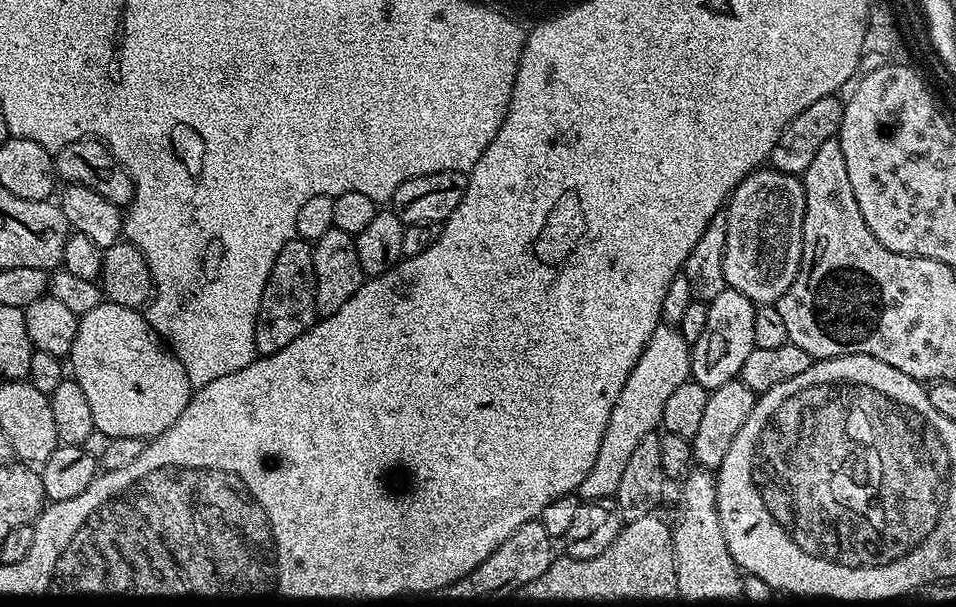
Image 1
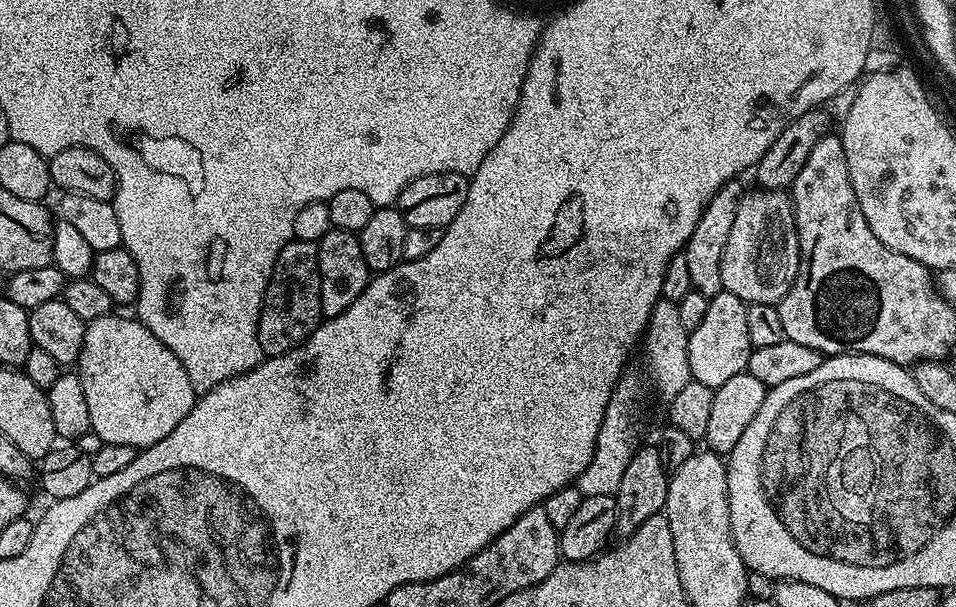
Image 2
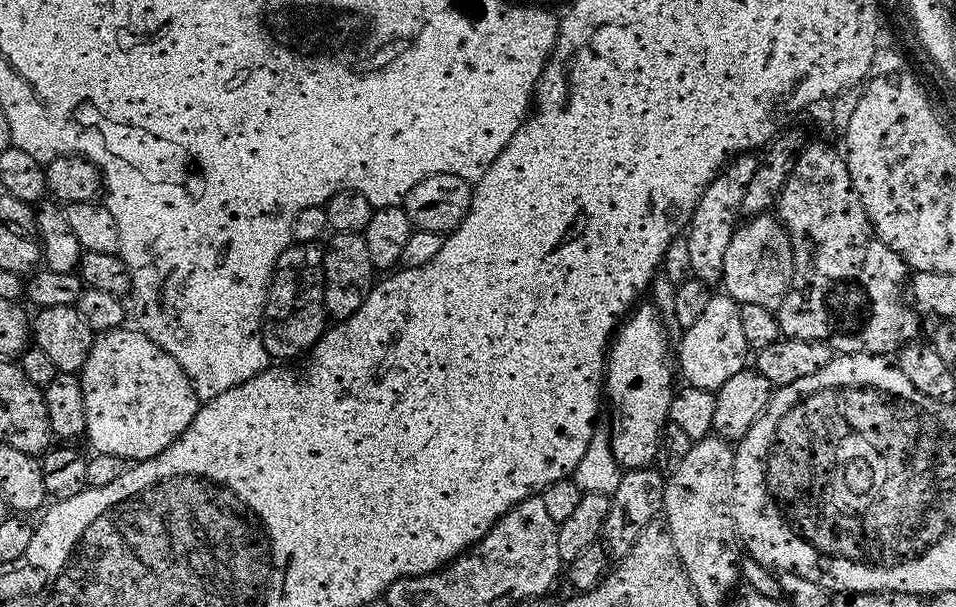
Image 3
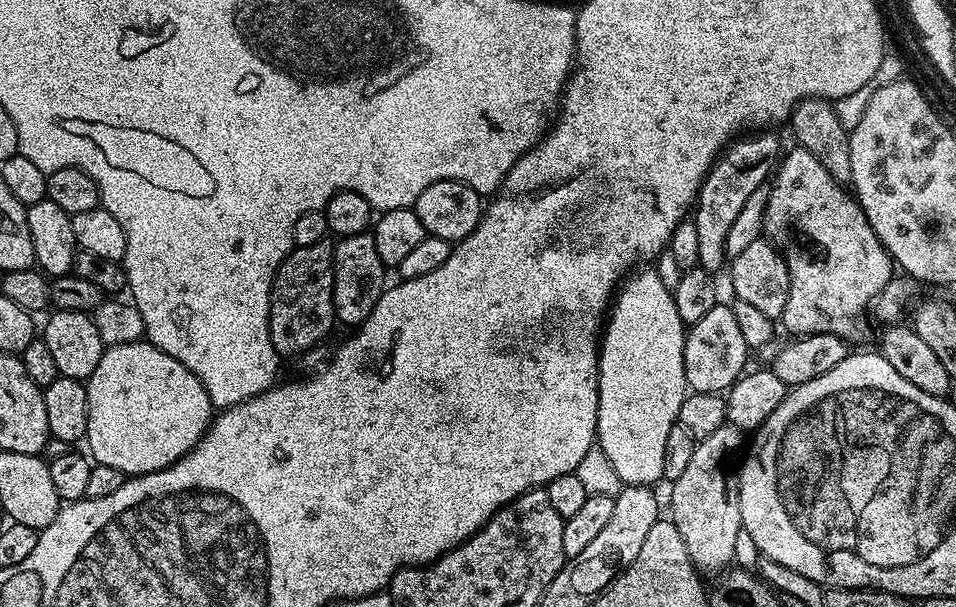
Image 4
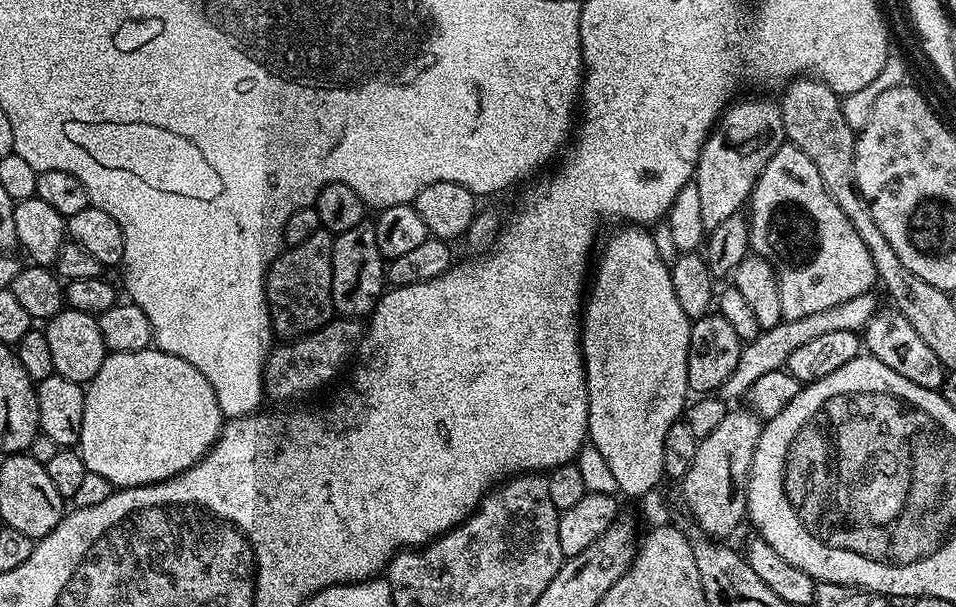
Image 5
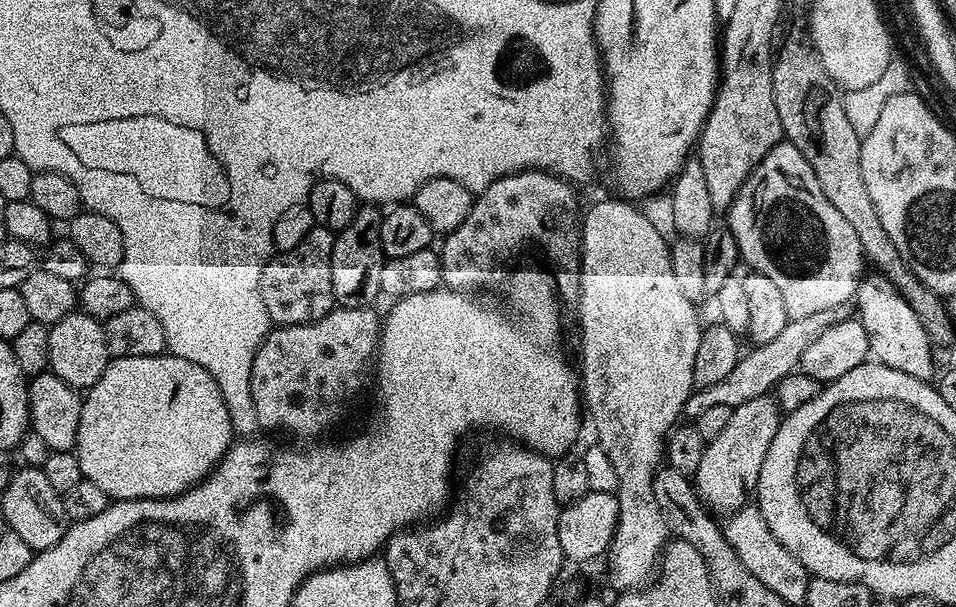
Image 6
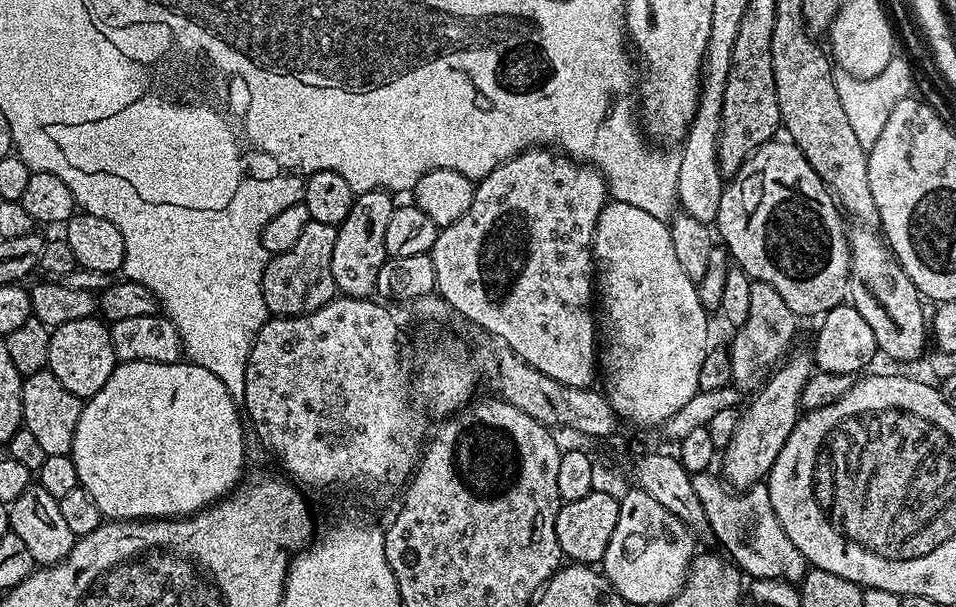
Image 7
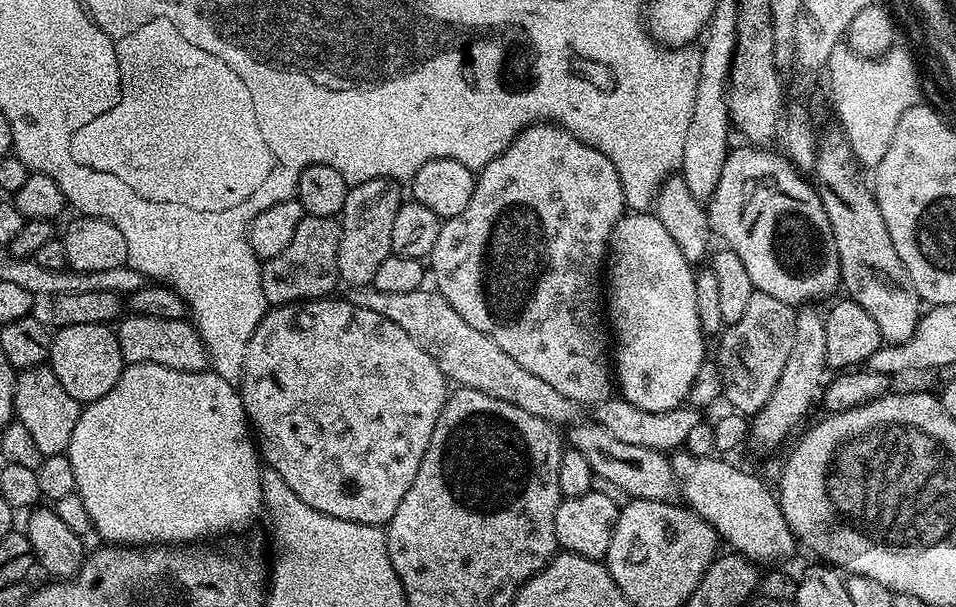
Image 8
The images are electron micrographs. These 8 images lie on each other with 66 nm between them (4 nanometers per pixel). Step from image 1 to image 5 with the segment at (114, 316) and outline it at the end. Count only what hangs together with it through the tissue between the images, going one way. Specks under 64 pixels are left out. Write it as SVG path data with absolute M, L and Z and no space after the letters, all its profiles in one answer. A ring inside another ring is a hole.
M155 346L129 352L108 352L102 366L98 366L98 374L94 374L94 378L88 381L84 388L84 409L82 410L82 430L80 431L78 451L89 472L102 474L102 478L106 478L117 489L137 488L143 484L157 484L168 480L172 476L182 474L190 466L194 466L212 449L214 442L220 436L221 427L222 417L218 398L214 394L214 386L210 386L210 382L206 382L204 375L199 370L194 370L194 366L190 366L190 362L186 362L183 356L163 352L161 348Z

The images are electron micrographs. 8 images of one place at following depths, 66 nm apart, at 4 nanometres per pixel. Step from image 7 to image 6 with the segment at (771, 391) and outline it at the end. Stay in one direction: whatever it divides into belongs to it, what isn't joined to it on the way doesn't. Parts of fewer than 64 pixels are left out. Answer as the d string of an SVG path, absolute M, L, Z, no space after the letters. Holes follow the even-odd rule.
M771 395L750 398L750 402L733 408L718 438L705 443L702 462L698 462L694 483L705 508L716 514L731 514L749 503L756 491L758 474L762 474L766 450L774 444L781 419L782 409Z

